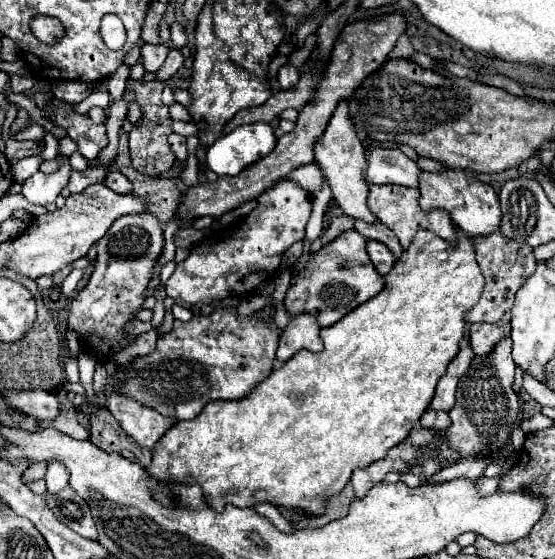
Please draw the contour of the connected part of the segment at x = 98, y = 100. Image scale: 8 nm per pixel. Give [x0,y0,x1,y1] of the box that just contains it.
[77,86,109,112]

